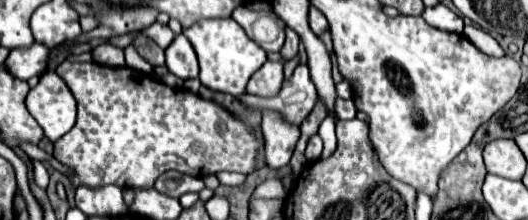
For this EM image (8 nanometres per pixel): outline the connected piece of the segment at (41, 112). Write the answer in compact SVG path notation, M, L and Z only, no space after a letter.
M45 71L39 83L29 91L25 103L45 137L53 143L75 125L75 99L57 73Z

